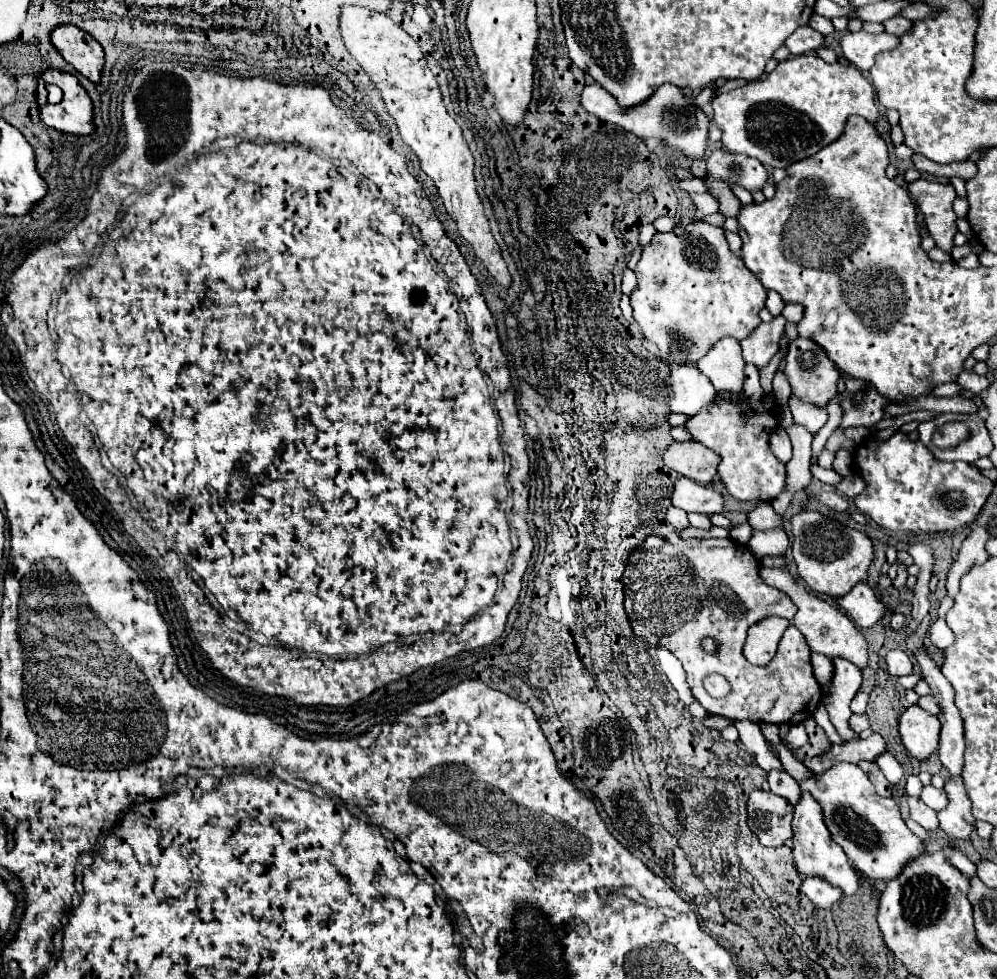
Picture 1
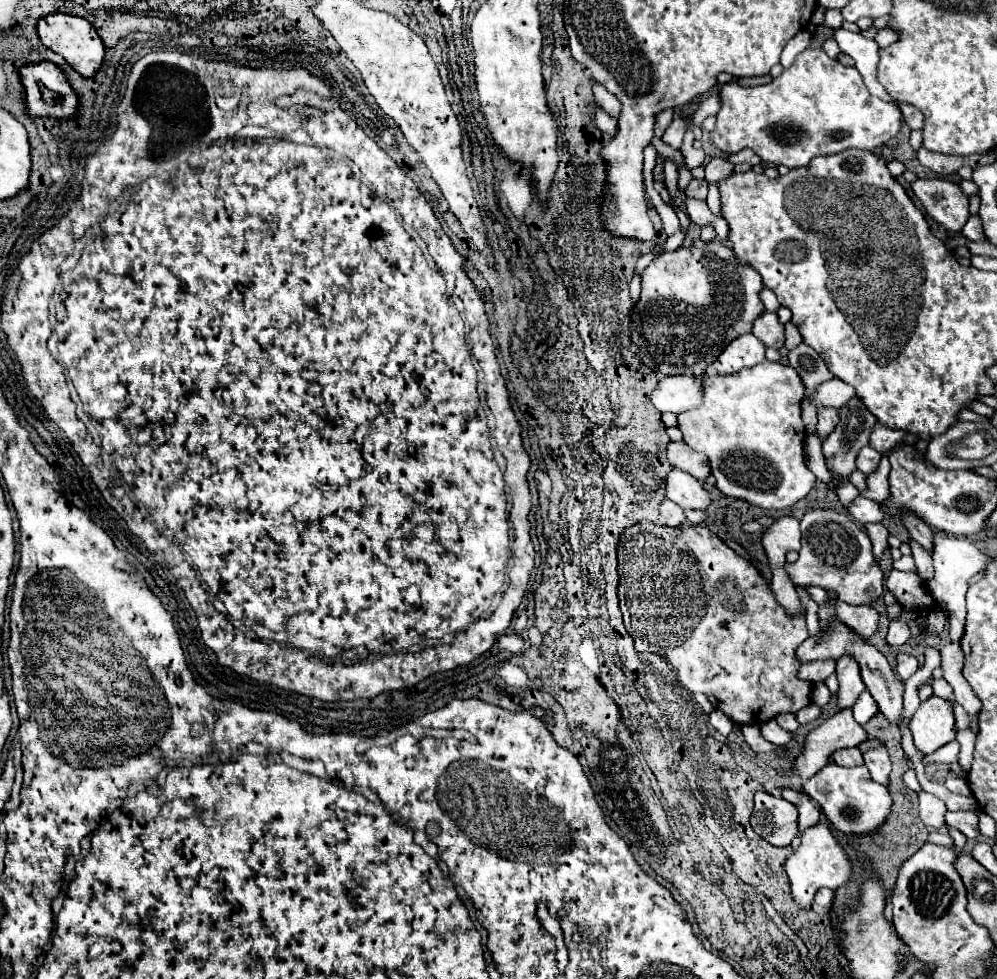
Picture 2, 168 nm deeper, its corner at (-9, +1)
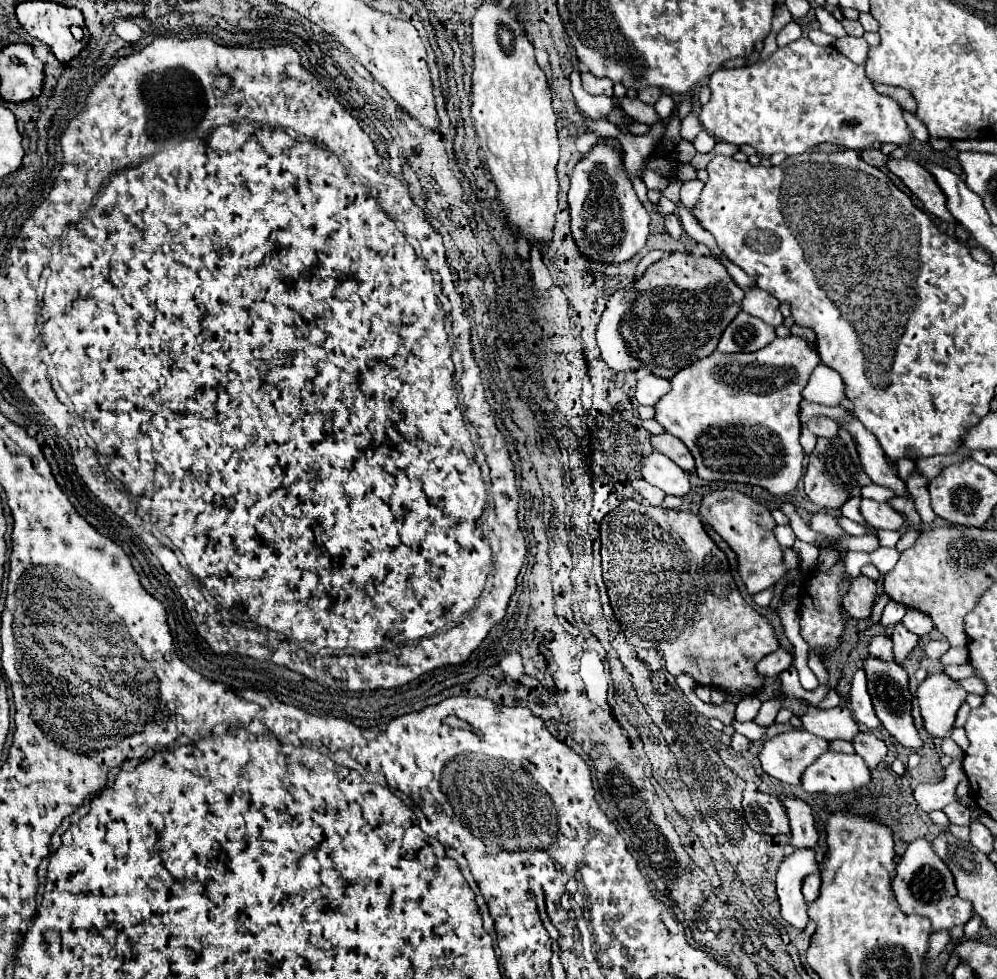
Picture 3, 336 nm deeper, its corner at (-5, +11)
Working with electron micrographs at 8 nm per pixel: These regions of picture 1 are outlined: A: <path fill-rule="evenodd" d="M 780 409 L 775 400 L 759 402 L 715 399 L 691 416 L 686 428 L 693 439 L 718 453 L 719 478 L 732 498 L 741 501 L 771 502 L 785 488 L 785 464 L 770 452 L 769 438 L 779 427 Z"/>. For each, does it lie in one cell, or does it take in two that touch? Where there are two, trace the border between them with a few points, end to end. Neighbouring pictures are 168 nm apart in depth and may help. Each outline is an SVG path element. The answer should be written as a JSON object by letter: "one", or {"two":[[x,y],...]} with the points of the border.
{"A":"one"}

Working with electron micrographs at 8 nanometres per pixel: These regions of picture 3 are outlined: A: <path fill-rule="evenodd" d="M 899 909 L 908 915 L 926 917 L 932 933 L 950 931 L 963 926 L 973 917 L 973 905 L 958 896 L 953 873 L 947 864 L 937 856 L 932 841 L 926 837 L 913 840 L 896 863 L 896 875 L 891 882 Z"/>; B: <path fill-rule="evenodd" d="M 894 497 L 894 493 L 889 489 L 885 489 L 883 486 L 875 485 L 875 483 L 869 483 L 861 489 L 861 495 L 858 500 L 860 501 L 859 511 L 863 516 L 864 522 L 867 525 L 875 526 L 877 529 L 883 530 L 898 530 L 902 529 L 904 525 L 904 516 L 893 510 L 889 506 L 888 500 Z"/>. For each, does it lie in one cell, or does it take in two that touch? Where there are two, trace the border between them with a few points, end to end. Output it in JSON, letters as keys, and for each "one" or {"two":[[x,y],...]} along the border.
{"A":"one","B":{"two":[[860,497],[869,497],[887,503]]}}

